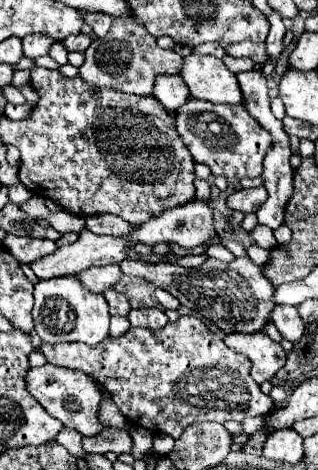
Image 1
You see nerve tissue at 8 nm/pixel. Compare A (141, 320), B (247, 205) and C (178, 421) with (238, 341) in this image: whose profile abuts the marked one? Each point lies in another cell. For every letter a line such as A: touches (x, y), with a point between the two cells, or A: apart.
A: apart
B: apart
C: touches (245, 357)

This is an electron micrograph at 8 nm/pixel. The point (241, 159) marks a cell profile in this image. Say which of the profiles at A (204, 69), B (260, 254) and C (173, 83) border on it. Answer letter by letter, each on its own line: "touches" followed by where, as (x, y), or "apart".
A: touches (216, 104)
B: apart
C: touches (184, 105)

